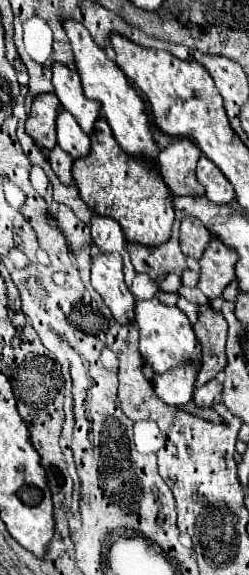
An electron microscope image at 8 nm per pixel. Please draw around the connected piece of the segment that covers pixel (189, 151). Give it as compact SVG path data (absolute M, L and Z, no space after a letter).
M189 139L171 141L159 153L159 167L163 179L173 193L179 193L179 197L183 197L183 193L195 193L195 197L203 197L203 185L199 185L195 177L195 165L199 157L199 149Z

